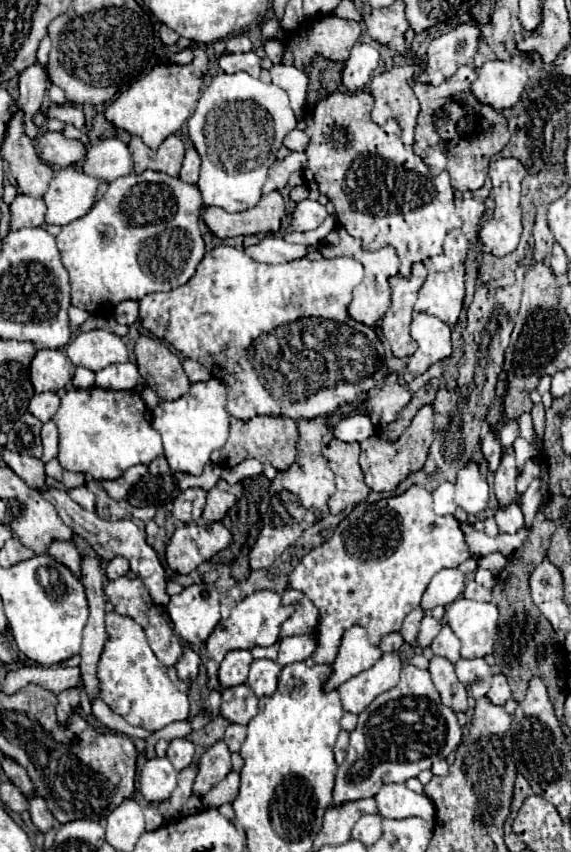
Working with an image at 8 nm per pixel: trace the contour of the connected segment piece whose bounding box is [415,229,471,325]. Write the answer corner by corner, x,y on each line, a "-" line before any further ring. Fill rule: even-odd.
453,229
447,233
445,245
443,245
443,253
433,257
429,263
429,273
427,279
419,291
419,299
415,303
415,311
423,311
429,313
433,317
439,317
441,321
455,325
459,319
459,313
463,309
463,301
465,297
465,253
469,249
469,237
465,235
463,229

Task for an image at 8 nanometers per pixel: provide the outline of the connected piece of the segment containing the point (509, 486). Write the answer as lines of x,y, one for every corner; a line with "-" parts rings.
513,447
505,449
499,469
495,471
495,485
493,491
499,499
499,505
513,503
515,497
515,477
517,477
517,465
515,465
515,451

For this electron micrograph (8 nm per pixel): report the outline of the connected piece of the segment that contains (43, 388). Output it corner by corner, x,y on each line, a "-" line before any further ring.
43,349
31,361
31,383
35,393
61,393
71,381
71,365
63,351

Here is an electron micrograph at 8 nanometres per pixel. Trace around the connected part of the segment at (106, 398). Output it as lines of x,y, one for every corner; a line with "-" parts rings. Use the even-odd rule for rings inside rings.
71,389
63,395
53,421
59,429
59,463
67,471
85,473
97,481
117,479
131,465
147,465
163,455
161,435
151,427
151,409
135,391

